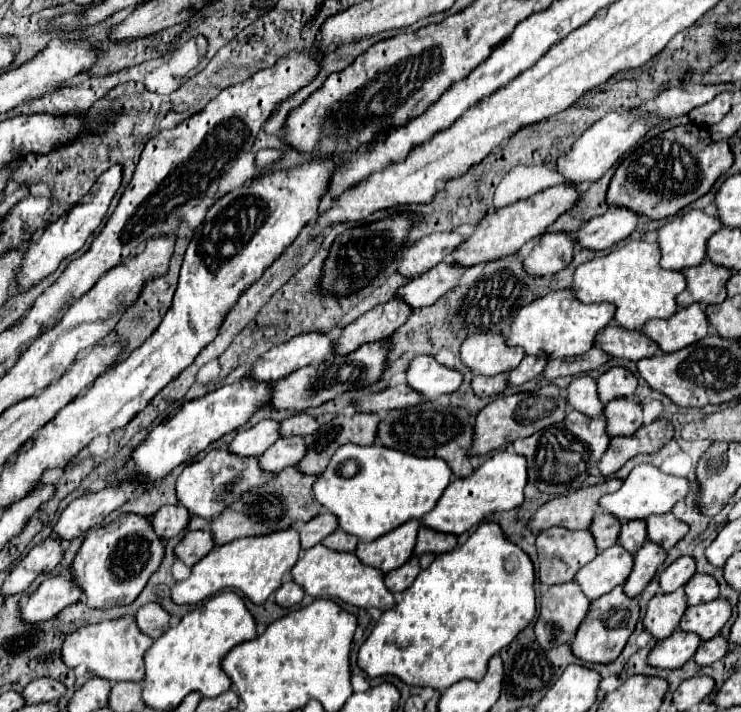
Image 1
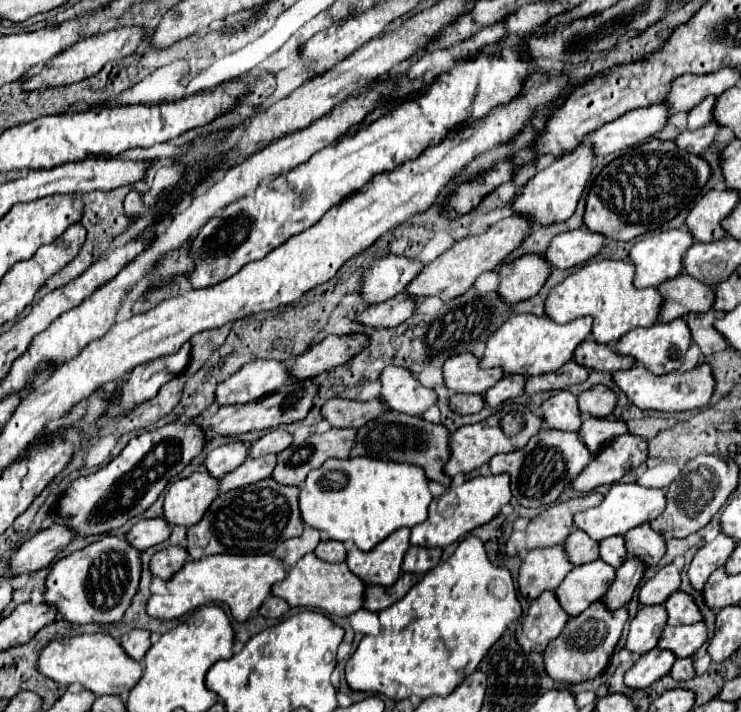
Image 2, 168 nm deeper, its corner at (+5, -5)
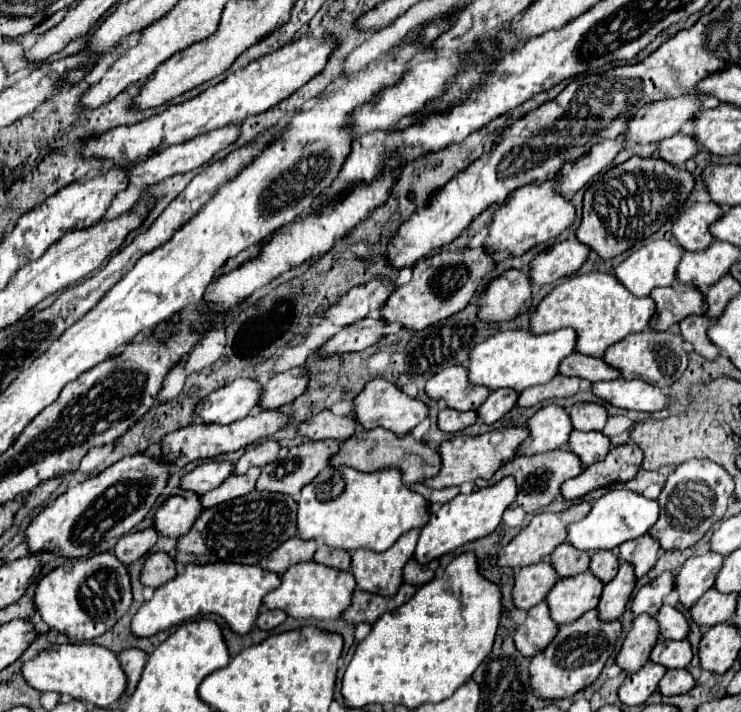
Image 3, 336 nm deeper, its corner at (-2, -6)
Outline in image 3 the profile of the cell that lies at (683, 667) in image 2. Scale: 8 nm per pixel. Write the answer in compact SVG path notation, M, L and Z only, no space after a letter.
M667 670L667 674L659 682L659 692L673 696L673 694L689 692L693 686L695 686L695 680L689 670Z

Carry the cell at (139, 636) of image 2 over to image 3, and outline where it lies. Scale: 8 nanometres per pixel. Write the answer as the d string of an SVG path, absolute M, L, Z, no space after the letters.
M127 648L125 652L121 652L121 666L127 674L127 694L125 696L129 696L135 690L147 658L149 658L149 654L139 648Z

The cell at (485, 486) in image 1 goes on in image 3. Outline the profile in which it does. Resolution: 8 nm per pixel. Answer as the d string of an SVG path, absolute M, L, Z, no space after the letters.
M505 476L497 484L475 490L471 494L457 494L451 502L443 504L437 512L433 512L429 522L421 528L421 536L419 536L419 542L415 548L415 560L421 564L423 562L427 564L433 558L453 552L455 548L459 548L465 542L491 534L497 528L497 524L501 522L505 508L515 500L515 496L517 496L517 488L515 488L513 476Z

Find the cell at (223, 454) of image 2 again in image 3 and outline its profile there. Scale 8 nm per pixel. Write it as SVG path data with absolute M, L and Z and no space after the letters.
M209 460L201 462L193 472L189 472L181 480L181 488L193 490L197 494L205 494L219 486L227 476L233 474L233 462L231 460Z

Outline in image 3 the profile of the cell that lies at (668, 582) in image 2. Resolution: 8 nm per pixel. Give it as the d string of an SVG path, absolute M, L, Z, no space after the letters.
M663 572L659 578L655 578L653 582L645 584L643 588L639 588L639 592L633 598L631 610L633 614L651 614L657 616L659 608L663 606L663 598L675 590L675 574L673 572Z

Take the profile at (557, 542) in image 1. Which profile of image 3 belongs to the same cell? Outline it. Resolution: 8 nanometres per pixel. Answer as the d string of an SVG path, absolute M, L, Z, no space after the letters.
M537 562L531 566L523 566L515 572L515 588L513 600L517 608L529 610L541 600L545 600L547 592L559 580L555 568L549 562Z

